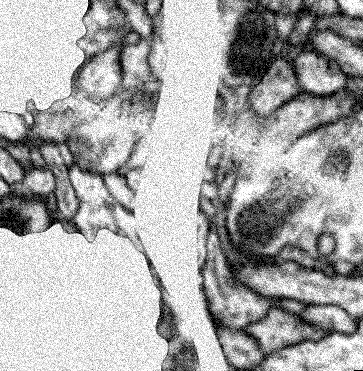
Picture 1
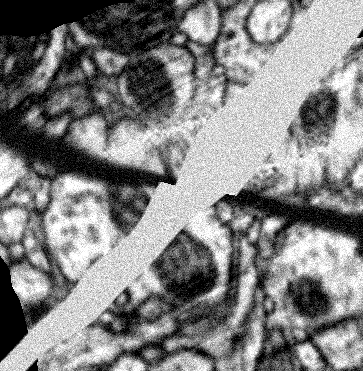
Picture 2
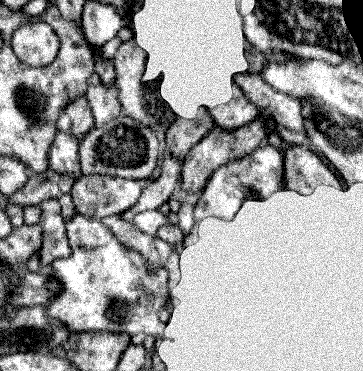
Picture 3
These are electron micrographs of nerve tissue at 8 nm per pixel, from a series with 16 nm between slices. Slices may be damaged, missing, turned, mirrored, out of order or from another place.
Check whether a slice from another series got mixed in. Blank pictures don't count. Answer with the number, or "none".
none

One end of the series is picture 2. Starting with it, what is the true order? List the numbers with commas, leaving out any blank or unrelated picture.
2, 3, 1

